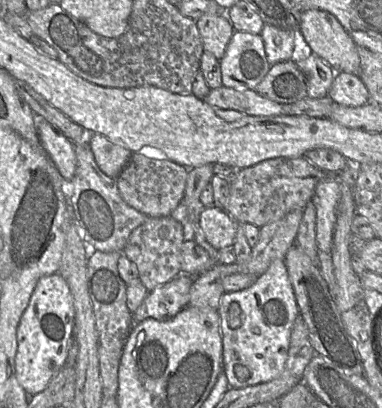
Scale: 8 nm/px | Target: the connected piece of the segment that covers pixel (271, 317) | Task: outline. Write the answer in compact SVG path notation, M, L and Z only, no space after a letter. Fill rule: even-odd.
M284 259L272 261L267 271L257 277L251 287L240 291L224 293L220 298L217 310L220 316L222 334L223 371L226 374L229 387L242 389L267 383L277 378L285 368L292 328L296 318L299 316L298 304ZM232 303L238 303L242 310L242 324L237 329L231 329L228 325L228 312Z

